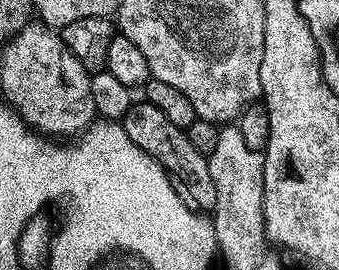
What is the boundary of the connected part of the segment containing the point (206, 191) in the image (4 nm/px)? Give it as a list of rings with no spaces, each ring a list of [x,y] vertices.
[[[147,101],[133,102],[122,122],[130,141],[134,141],[134,145],[138,145],[150,157],[157,159],[161,167],[178,184],[179,190],[197,208],[211,209],[216,206],[214,181],[210,178],[208,156],[198,153],[198,149],[190,145],[190,137],[185,128],[173,125],[166,116],[158,109],[154,109],[154,105],[150,105]]]

